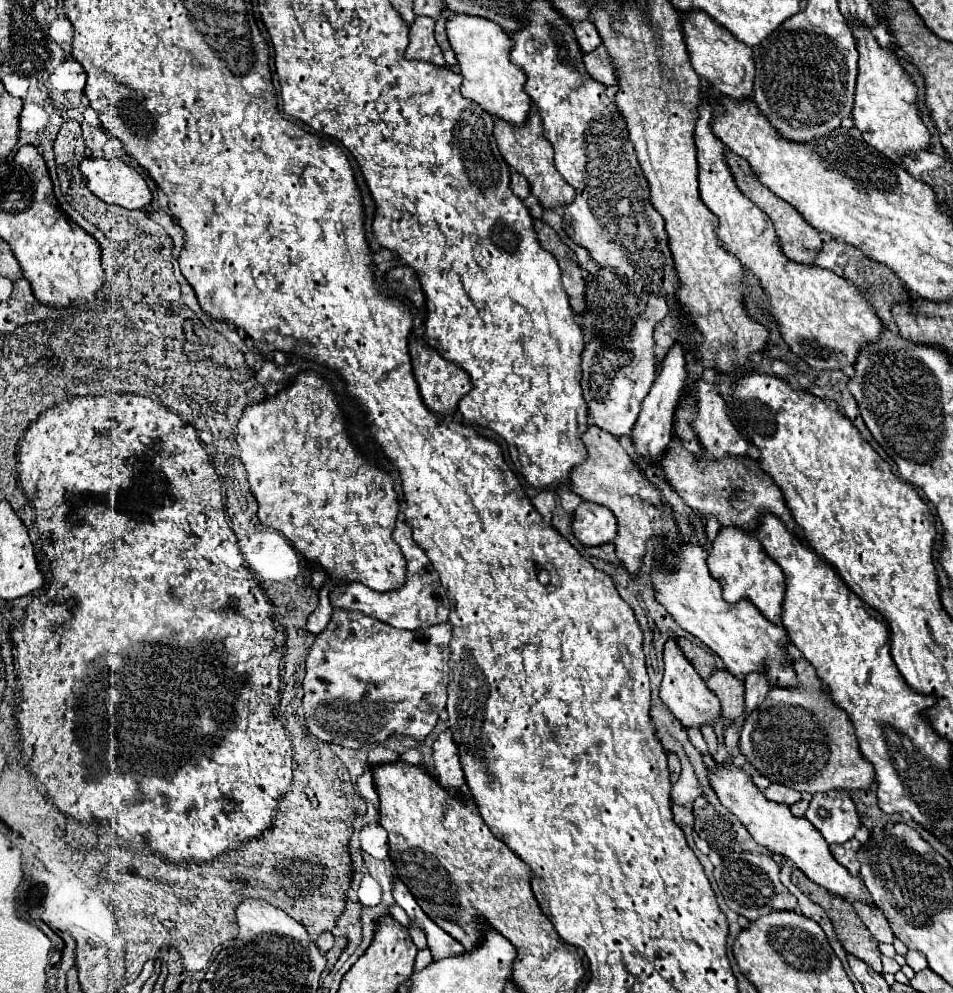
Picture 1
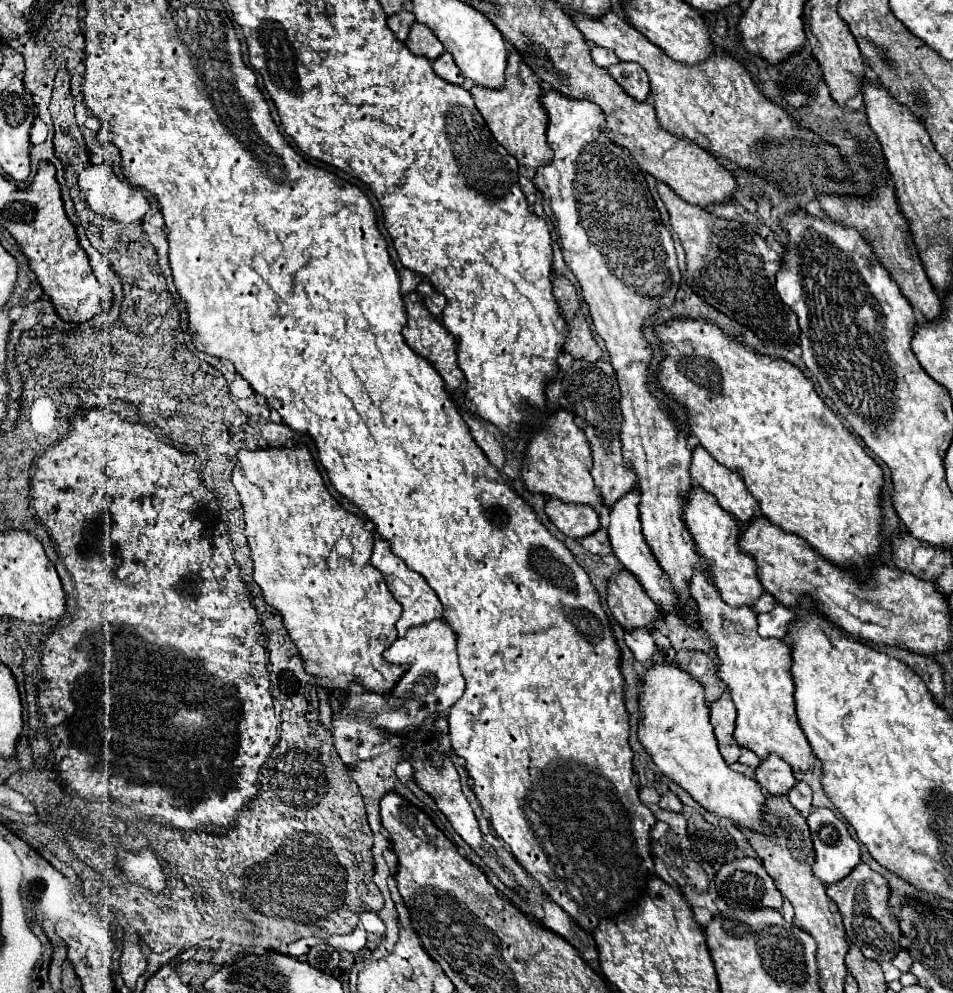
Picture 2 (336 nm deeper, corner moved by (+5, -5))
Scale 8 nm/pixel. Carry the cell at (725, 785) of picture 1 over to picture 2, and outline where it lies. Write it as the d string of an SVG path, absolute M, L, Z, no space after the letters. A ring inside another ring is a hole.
M658 649L654 655L654 663L652 667L646 671L646 675L642 677L640 683L640 709L642 709L642 719L638 725L638 741L642 743L642 747L650 753L652 761L658 765L658 769L670 777L674 783L682 785L682 789L686 789L686 793L690 793L690 797L700 803L704 809L708 809L710 813L730 819L736 827L740 827L742 831L760 831L766 827L764 823L764 793L760 791L760 787L748 779L742 773L732 771L726 761L722 759L718 745L716 745L716 737L708 719L708 705L704 699L704 689L698 685L698 681L694 677L690 677L688 673L684 673L674 661L668 661L668 655Z

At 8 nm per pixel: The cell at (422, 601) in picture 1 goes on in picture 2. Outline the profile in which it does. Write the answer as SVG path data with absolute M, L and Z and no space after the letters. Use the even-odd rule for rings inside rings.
M374 535L374 551L372 551L370 563L384 575L384 581L386 581L390 593L402 605L402 617L396 623L396 629L398 629L400 635L404 635L414 625L424 625L428 621L442 619L442 611L444 611L442 603L440 603L438 595L432 591L432 587L426 583L426 579L420 573L408 569L406 563L390 551L390 543L384 541L384 539L380 539L378 535Z

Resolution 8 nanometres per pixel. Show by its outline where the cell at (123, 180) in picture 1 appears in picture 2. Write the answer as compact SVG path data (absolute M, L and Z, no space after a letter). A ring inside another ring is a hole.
M102 163L102 165L88 165L88 167L80 173L80 177L78 177L78 187L80 187L80 191L84 193L86 203L90 205L92 211L96 211L96 213L100 213L100 215L104 215L104 217L116 219L116 221L120 221L120 223L140 221L140 219L146 215L146 211L148 211L148 201L146 201L146 197L144 197L138 189L130 187L126 181L120 181L120 179L116 177L116 173L114 173L108 165L104 165L104 163Z

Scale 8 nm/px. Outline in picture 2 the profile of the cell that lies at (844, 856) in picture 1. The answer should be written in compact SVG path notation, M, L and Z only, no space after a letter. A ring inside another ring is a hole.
M860 863L848 877L838 881L836 885L830 885L826 893L836 903L842 915L848 941L854 943L864 957L876 963L884 963L884 961L892 961L898 955L898 951L902 951L900 945L902 931L898 925L898 917L888 909L890 885L882 875L872 871L866 863Z

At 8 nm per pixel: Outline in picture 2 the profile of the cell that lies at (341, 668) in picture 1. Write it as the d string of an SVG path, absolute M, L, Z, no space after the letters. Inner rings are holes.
M436 619L436 621L430 621L430 623L424 623L424 625L416 625L412 629L408 629L408 633L404 637L398 637L390 649L384 651L384 657L390 661L390 663L396 663L396 665L402 665L402 663L408 663L410 669L402 675L402 679L396 683L392 695L384 697L384 695L376 695L376 693L368 693L364 691L364 687L360 685L352 685L352 691L348 693L350 695L350 701L358 701L356 705L360 707L360 711L348 711L348 695L342 699L342 707L340 707L340 713L334 715L332 719L332 737L334 737L334 747L340 755L340 759L344 761L344 765L348 769L352 769L352 765L356 765L356 761L362 761L362 759L370 759L370 749L378 743L384 743L388 739L388 735L384 735L382 727L394 731L394 733L402 733L402 729L406 727L420 727L424 723L426 717L430 717L432 713L436 715L444 715L462 695L464 691L464 677L460 673L460 667L458 667L458 653L456 653L456 633L448 627L448 623L444 623L442 619Z

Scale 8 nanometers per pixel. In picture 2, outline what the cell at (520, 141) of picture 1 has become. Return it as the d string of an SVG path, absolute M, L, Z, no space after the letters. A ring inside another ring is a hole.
M510 47L508 67L506 67L506 81L500 89L484 89L482 85L472 85L470 89L478 111L482 113L488 129L496 137L496 141L518 159L520 165L528 165L538 169L552 159L552 149L546 141L546 125L548 113L542 107L540 99L544 95L542 81L532 73L532 69L522 61L520 53Z

